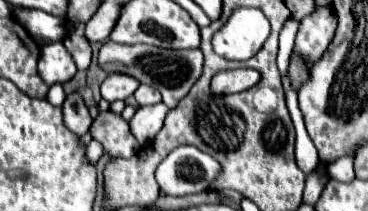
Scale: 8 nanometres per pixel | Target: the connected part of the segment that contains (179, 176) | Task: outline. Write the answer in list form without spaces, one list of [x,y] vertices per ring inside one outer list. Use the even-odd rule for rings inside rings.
[[[194,145],[176,147],[156,169],[156,181],[166,195],[190,195],[206,191],[220,165]]]

